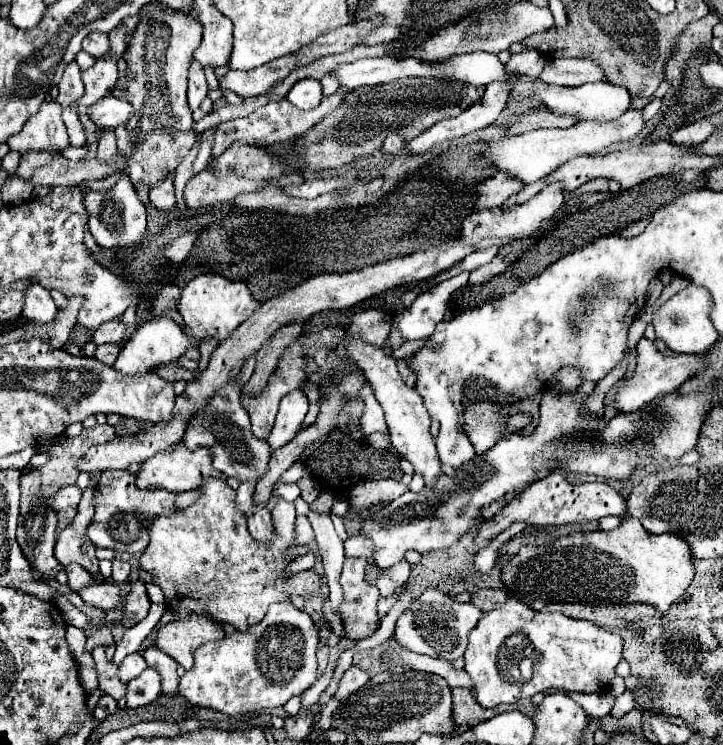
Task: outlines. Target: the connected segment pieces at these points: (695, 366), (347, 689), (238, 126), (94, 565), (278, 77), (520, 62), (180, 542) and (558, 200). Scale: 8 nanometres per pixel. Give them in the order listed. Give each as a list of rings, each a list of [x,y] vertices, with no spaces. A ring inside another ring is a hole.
[[[642,337],[640,343],[638,343],[638,365],[636,365],[636,371],[624,383],[624,387],[618,391],[618,397],[616,397],[618,411],[624,411],[624,413],[626,411],[638,411],[646,403],[654,401],[656,395],[678,389],[682,383],[686,383],[690,377],[694,377],[702,369],[704,363],[706,363],[706,359],[702,355],[672,355],[672,357],[664,357],[662,353],[658,353],[654,343],[650,343],[646,337]]]
[[[352,665],[352,667],[342,675],[334,697],[340,699],[340,701],[342,701],[342,699],[348,699],[352,693],[356,693],[360,687],[364,687],[364,685],[368,683],[368,679],[370,679],[370,677],[368,677],[366,671],[362,671],[360,667]]]
[[[340,87],[336,93],[332,93],[330,97],[324,97],[322,103],[316,107],[316,109],[310,109],[310,111],[300,111],[296,107],[292,107],[286,99],[282,101],[270,101],[268,105],[256,109],[252,115],[248,117],[242,117],[242,119],[234,119],[234,121],[226,121],[226,123],[220,123],[218,125],[218,131],[214,135],[214,145],[212,145],[212,155],[220,155],[224,149],[230,147],[232,141],[240,139],[240,141],[246,141],[248,145],[258,145],[258,147],[264,147],[264,145],[274,145],[278,141],[288,141],[288,139],[294,139],[302,133],[306,133],[308,129],[312,129],[320,119],[324,119],[332,109],[336,109],[336,105],[340,105],[340,101],[344,101],[344,97],[350,93],[350,89],[344,89]]]
[[[100,471],[90,473],[90,483],[78,505],[78,513],[73,523],[70,523],[58,535],[58,541],[54,547],[54,555],[62,565],[78,563],[96,579],[100,579],[98,557],[94,555],[94,545],[86,539],[85,532],[94,515],[94,495],[98,487],[98,477],[100,477]]]
[[[284,55],[252,71],[228,71],[220,79],[220,87],[222,91],[228,89],[242,97],[256,97],[256,95],[268,93],[276,83],[288,77],[288,73],[298,65],[300,65],[300,59],[296,55]]]
[[[522,51],[518,55],[512,55],[512,59],[506,65],[508,65],[508,71],[538,77],[540,71],[544,69],[544,63],[546,63],[546,59],[540,51]]]
[[[206,479],[200,487],[202,497],[188,509],[176,511],[170,517],[158,517],[152,521],[152,537],[146,551],[140,557],[140,567],[148,571],[166,597],[166,607],[174,613],[174,619],[184,619],[188,615],[206,615],[220,625],[232,625],[238,631],[246,631],[256,625],[268,611],[270,603],[286,601],[294,595],[310,597],[320,595],[322,581],[314,569],[290,573],[288,565],[292,559],[286,557],[288,549],[296,547],[296,513],[294,503],[277,497],[276,507],[272,509],[272,525],[276,539],[270,543],[258,543],[246,529],[244,515],[236,509],[236,491],[222,479]]]
[[[548,183],[540,193],[536,193],[536,197],[532,197],[532,199],[520,203],[520,205],[482,209],[482,211],[476,211],[476,213],[468,215],[462,223],[460,239],[466,245],[472,245],[476,251],[482,251],[482,249],[488,249],[488,247],[500,247],[500,245],[512,243],[512,241],[526,239],[526,237],[534,235],[546,221],[552,219],[564,207],[564,203],[566,203],[564,185]]]

